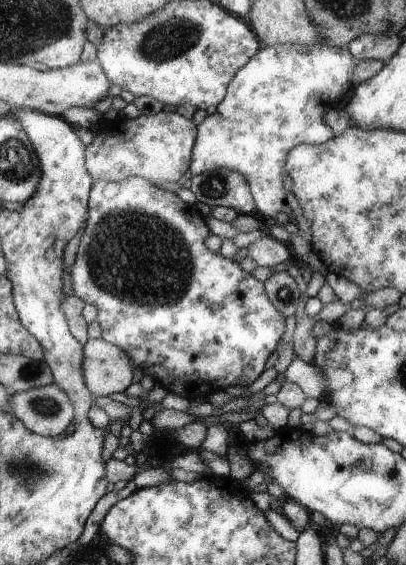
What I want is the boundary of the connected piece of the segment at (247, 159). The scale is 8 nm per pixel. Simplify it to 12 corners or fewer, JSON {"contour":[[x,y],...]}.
{"contour":[[284,43],[238,71],[197,126],[189,172],[242,173],[284,212],[289,152],[333,139],[348,47]]}

